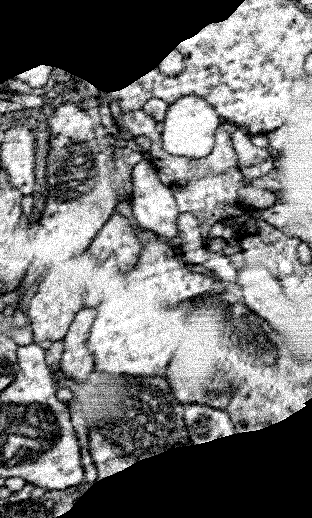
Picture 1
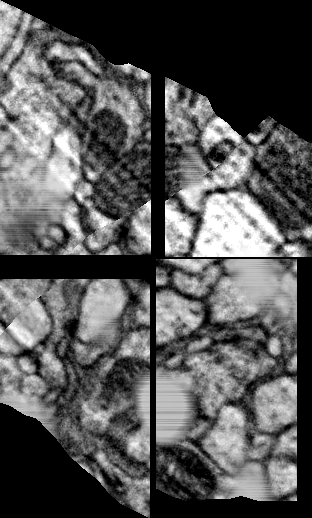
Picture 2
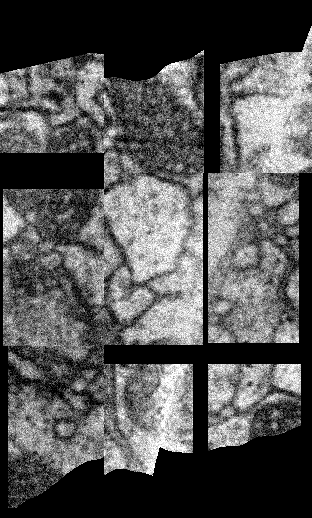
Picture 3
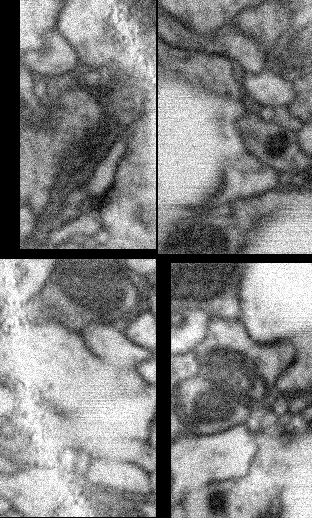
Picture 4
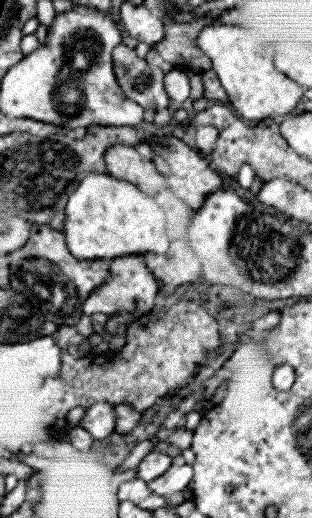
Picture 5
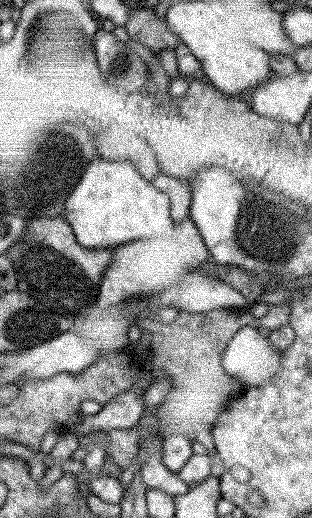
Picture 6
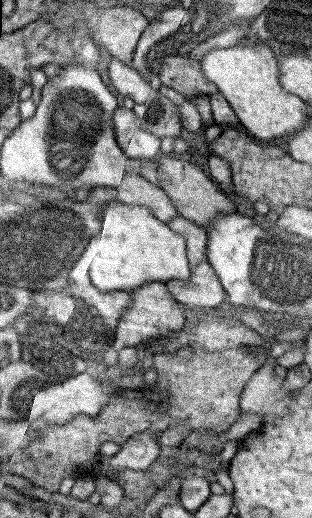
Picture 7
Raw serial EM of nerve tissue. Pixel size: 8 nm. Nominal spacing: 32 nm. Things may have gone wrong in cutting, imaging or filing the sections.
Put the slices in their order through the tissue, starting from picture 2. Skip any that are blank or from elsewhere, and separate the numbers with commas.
2, 1, 6, 7, 3, 5, 4

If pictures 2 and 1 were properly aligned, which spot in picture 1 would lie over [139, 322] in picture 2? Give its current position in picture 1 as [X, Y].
[114, 219]

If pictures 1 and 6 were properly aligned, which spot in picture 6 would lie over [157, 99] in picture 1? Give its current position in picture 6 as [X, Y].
[291, 341]

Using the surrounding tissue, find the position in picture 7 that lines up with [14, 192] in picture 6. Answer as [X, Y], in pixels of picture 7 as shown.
[17, 264]

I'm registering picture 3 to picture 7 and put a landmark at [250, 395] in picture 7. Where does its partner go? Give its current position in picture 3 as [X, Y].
[52, 362]

